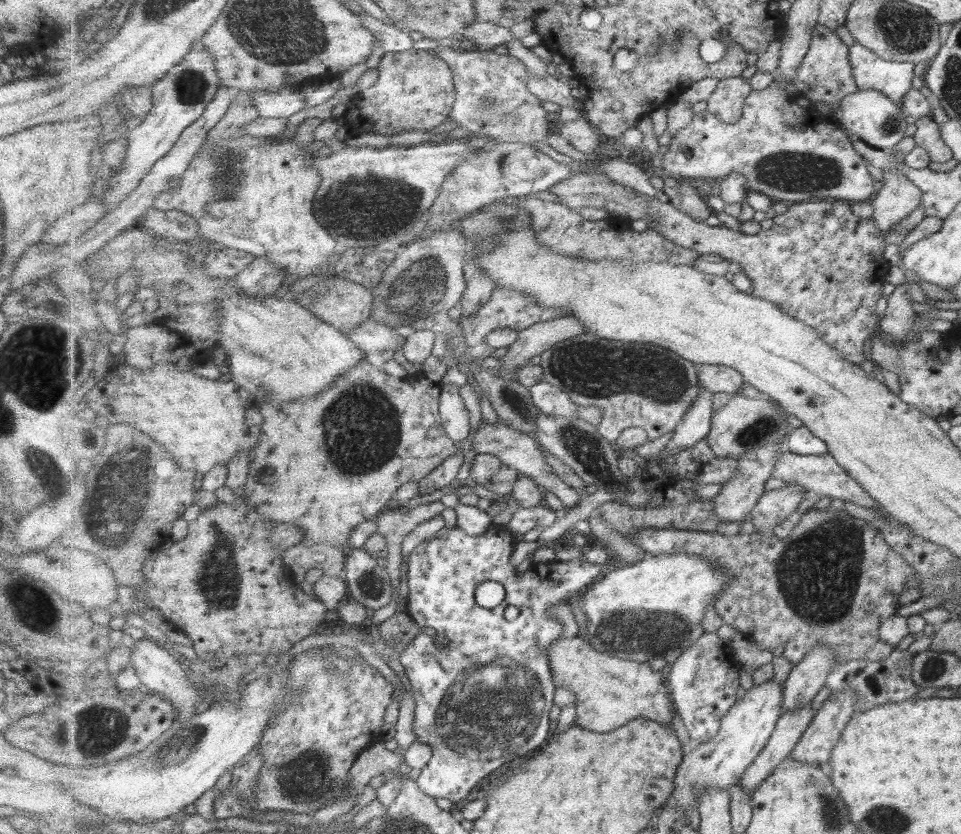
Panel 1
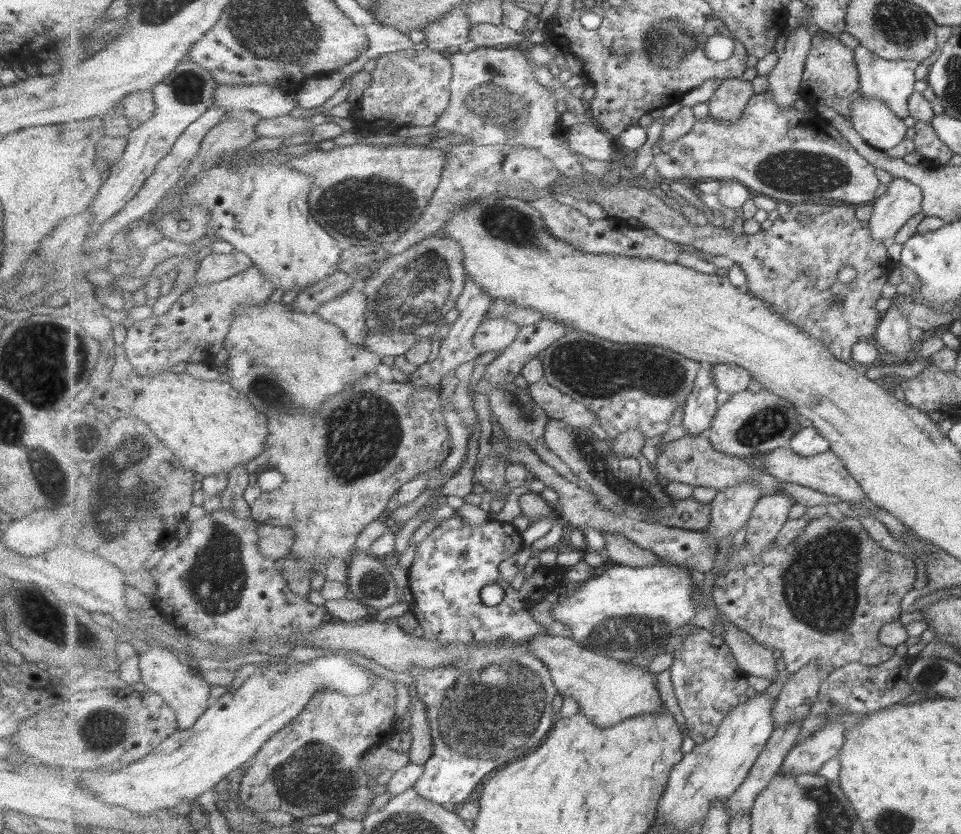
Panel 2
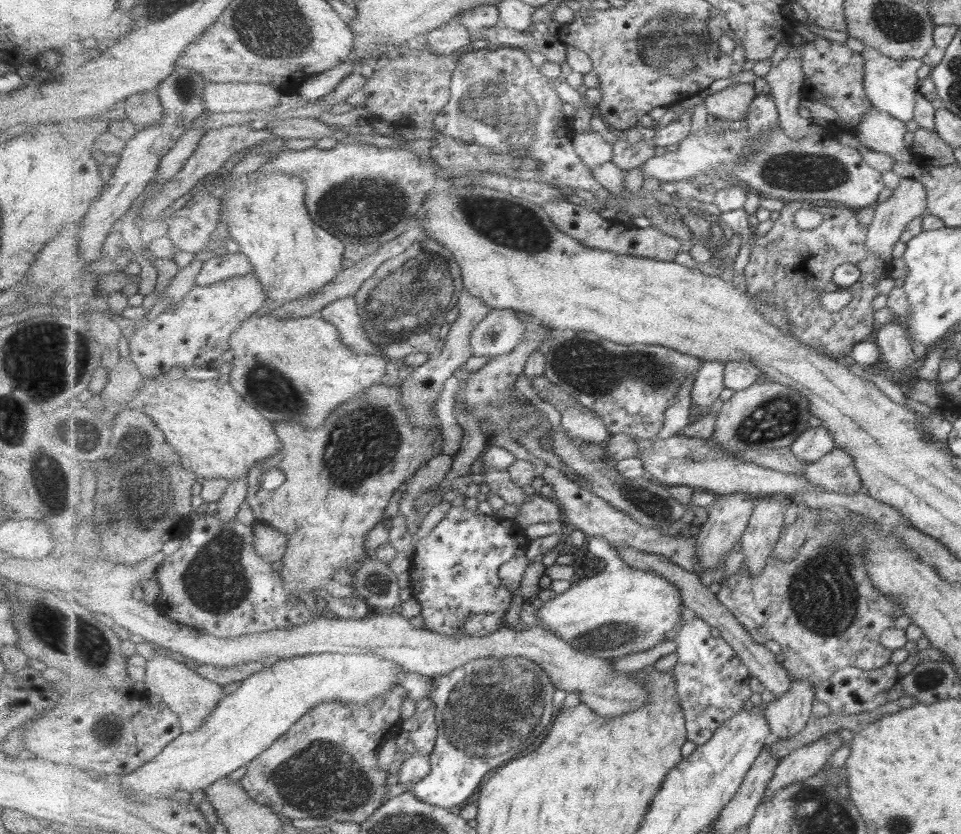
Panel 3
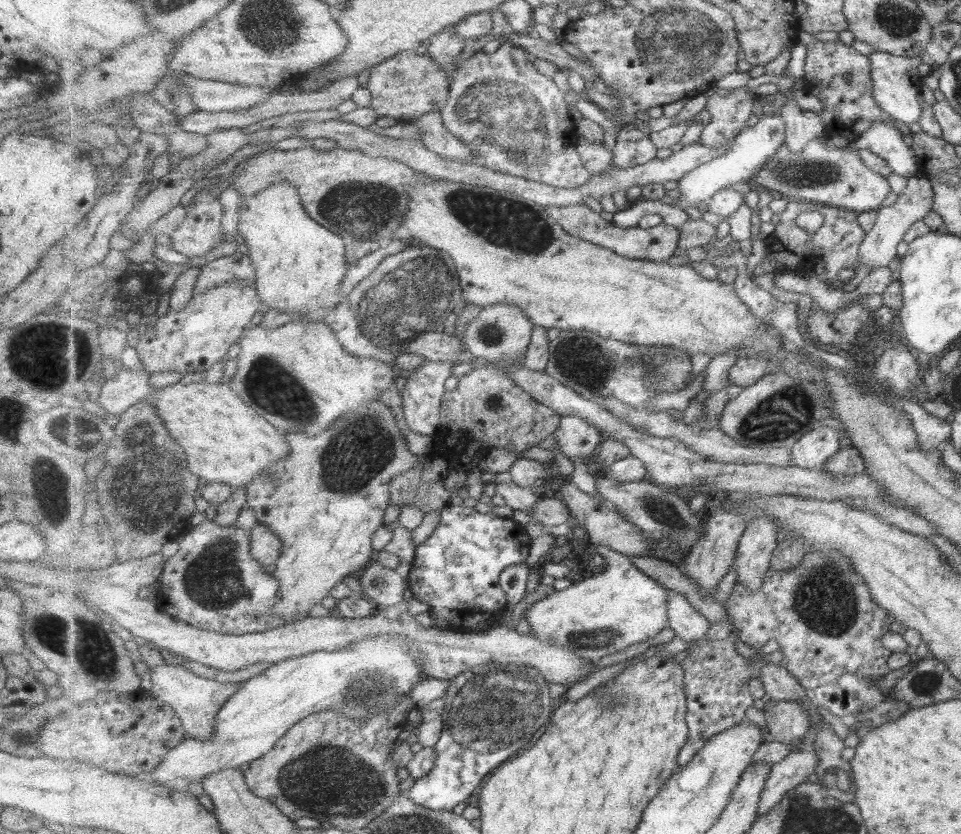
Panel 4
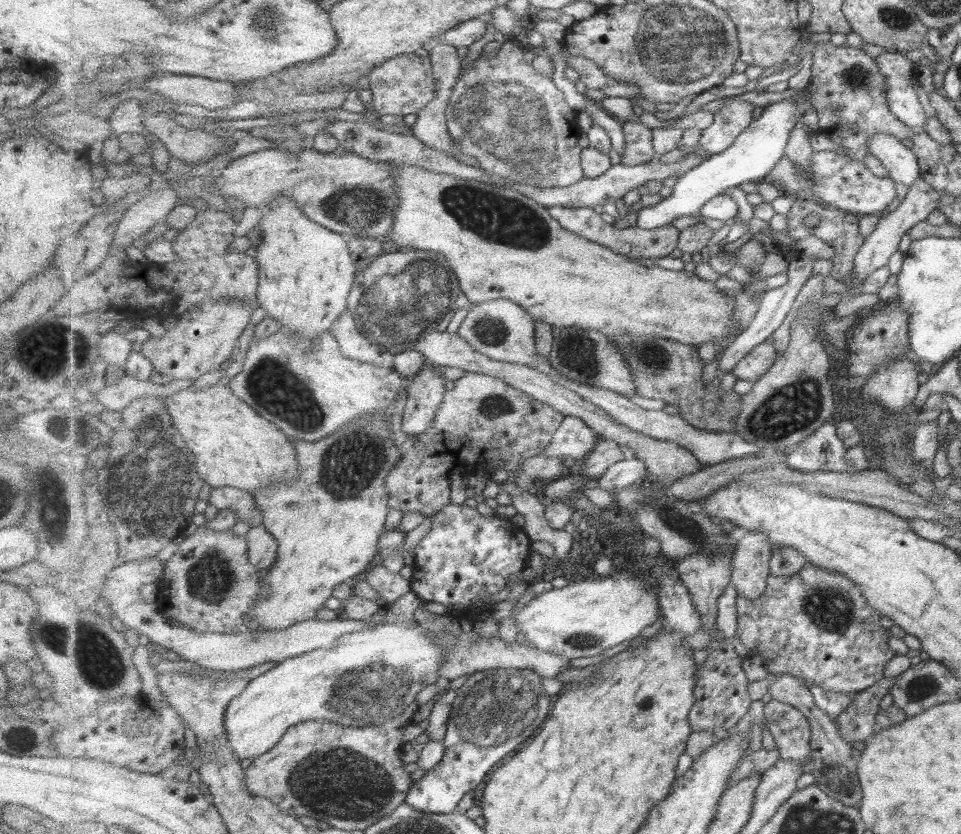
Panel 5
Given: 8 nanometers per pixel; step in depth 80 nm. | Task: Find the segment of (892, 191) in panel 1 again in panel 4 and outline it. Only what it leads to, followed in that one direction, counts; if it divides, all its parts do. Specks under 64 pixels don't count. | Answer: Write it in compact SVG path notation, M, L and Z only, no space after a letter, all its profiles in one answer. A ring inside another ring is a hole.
M907 178L905 188L897 196L897 199L893 206L875 210L875 222L859 247L857 262L869 270L887 267L889 261L896 256L896 247L902 242L902 236L905 235L909 226L922 220L931 211L933 204L931 183L927 178Z

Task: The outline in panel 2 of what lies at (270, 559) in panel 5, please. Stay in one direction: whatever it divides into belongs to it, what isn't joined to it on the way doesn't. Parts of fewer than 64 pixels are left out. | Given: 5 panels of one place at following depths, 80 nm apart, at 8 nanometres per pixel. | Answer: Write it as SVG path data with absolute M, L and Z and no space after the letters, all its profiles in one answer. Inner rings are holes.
M260 525L260 549L272 559L283 558L292 552L296 543L294 530L289 527Z

